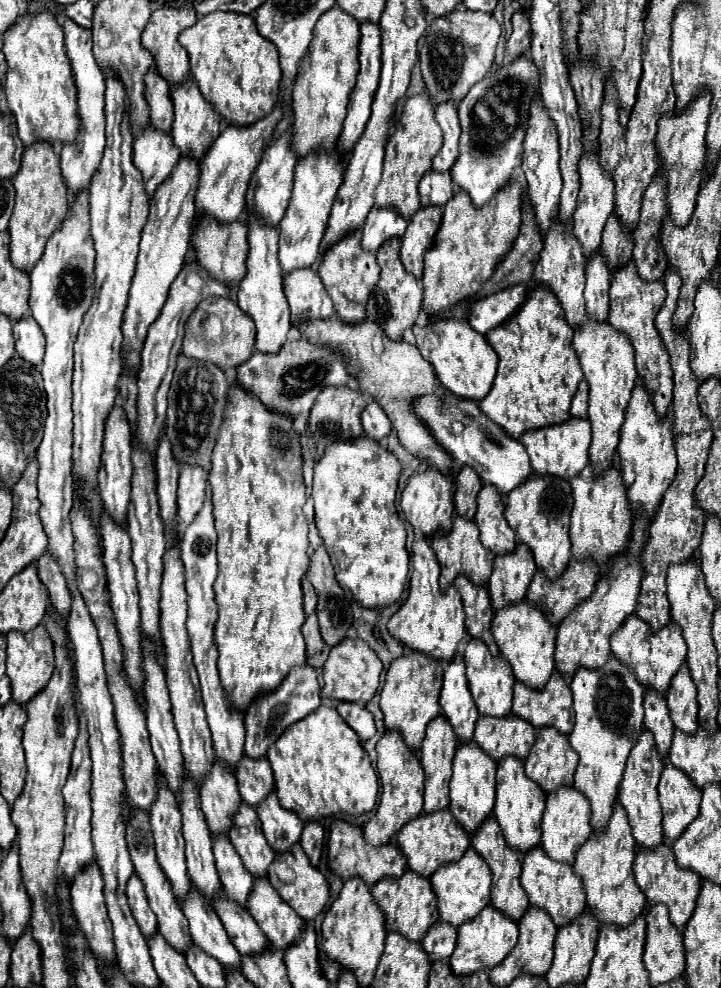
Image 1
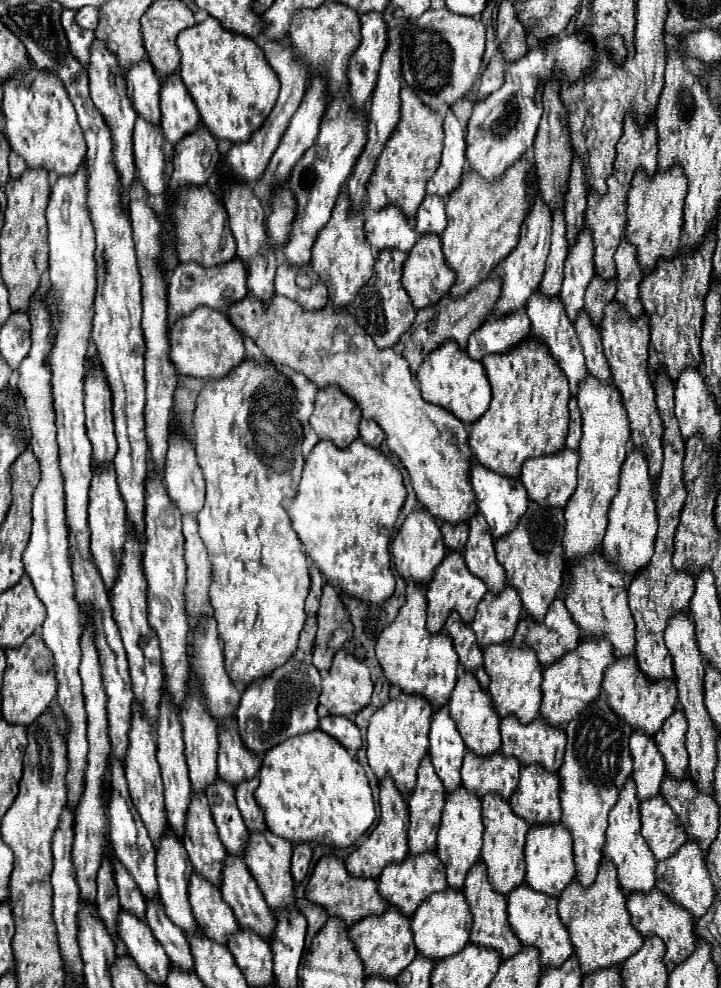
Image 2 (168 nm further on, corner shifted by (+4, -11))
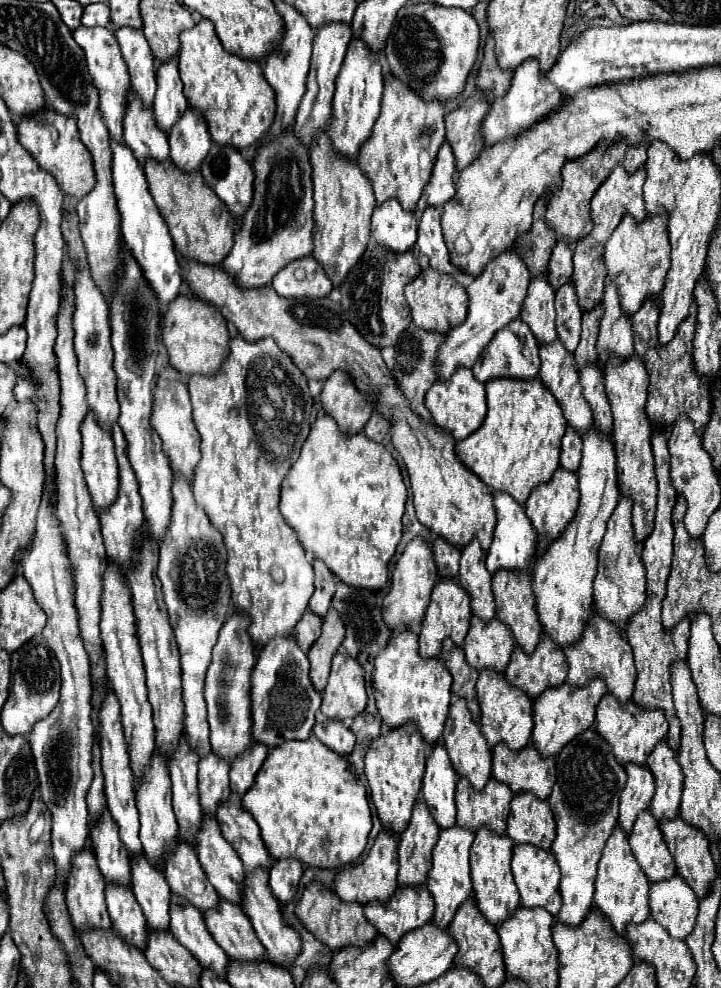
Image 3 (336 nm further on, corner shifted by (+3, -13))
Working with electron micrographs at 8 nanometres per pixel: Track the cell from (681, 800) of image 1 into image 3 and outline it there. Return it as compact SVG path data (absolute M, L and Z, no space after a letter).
M649 809L639 813L629 843L641 869L649 877L649 883L675 875L673 857L669 853L669 847L665 845L665 839L661 837L659 821L653 817L653 813L649 813Z

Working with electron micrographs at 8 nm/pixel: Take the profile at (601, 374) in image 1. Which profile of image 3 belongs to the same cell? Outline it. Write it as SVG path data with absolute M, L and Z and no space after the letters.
M593 423L583 435L583 459L577 469L579 477L579 509L569 529L553 541L547 553L537 561L533 573L533 591L537 597L537 613L543 631L553 637L559 647L573 643L581 637L589 615L593 613L593 579L597 575L597 553L603 541L607 521L619 503L617 481L617 455L611 433L601 433Z

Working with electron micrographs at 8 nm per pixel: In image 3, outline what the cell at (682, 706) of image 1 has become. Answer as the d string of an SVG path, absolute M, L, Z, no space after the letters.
M667 739L659 741L647 759L647 767L655 775L655 795L651 801L651 813L661 819L673 819L679 813L679 801L683 793L681 767L677 765L677 751L669 747Z

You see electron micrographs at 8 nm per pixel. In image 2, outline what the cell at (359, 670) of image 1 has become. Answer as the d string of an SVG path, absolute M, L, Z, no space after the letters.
M342 649L334 655L332 667L322 679L320 705L324 705L330 715L346 717L358 713L370 703L372 687L370 669Z

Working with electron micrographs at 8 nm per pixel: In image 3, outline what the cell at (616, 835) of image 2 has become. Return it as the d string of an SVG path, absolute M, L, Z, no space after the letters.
M617 827L607 839L603 857L599 861L593 907L597 907L611 921L617 933L623 933L629 923L641 923L649 917L649 881L645 881L645 873L641 873L633 851L629 851L629 835L621 833Z

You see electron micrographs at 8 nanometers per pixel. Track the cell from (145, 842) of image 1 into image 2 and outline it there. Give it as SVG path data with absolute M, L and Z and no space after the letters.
M110 757L112 763L112 779L110 779L110 803L108 803L108 821L110 821L110 845L112 851L116 853L116 857L124 863L124 867L130 871L130 875L134 877L134 881L138 883L138 887L142 889L144 897L154 897L158 893L156 887L156 865L154 865L154 847L152 841L148 837L148 831L138 815L138 811L134 809L134 803L130 799L128 793L128 783L124 779L124 767L122 761L118 757Z

